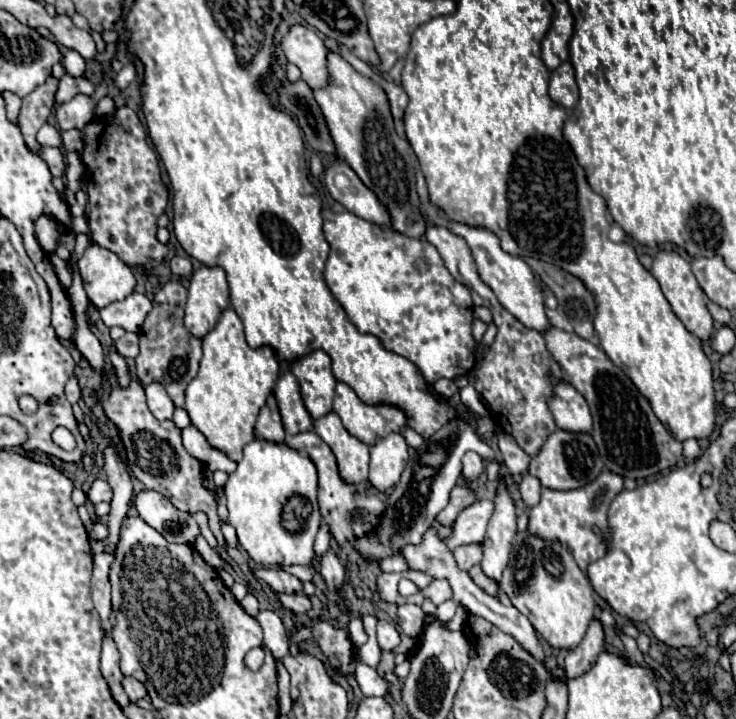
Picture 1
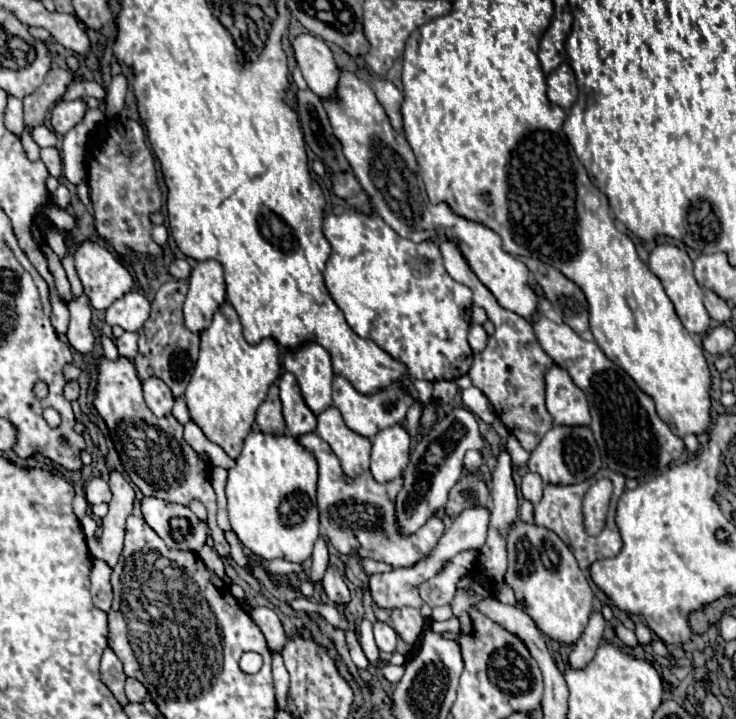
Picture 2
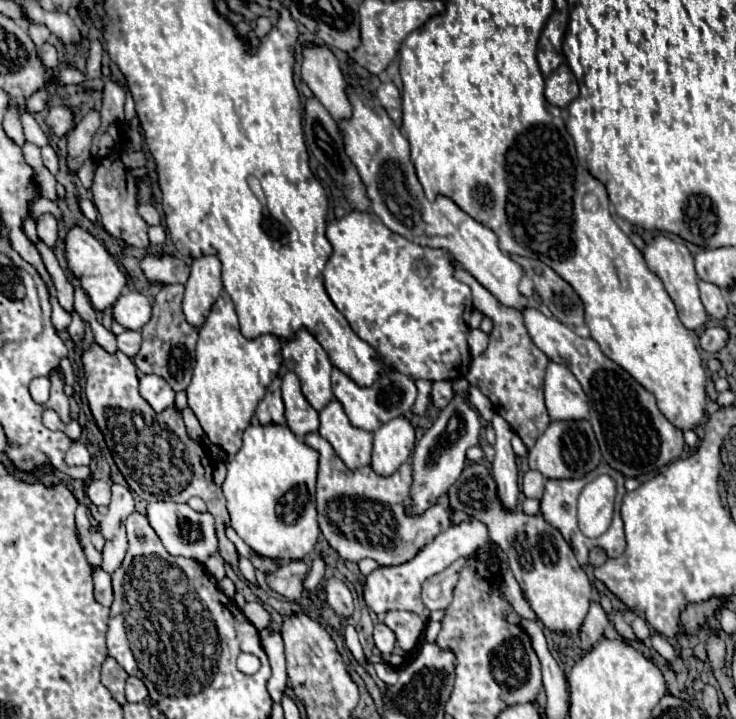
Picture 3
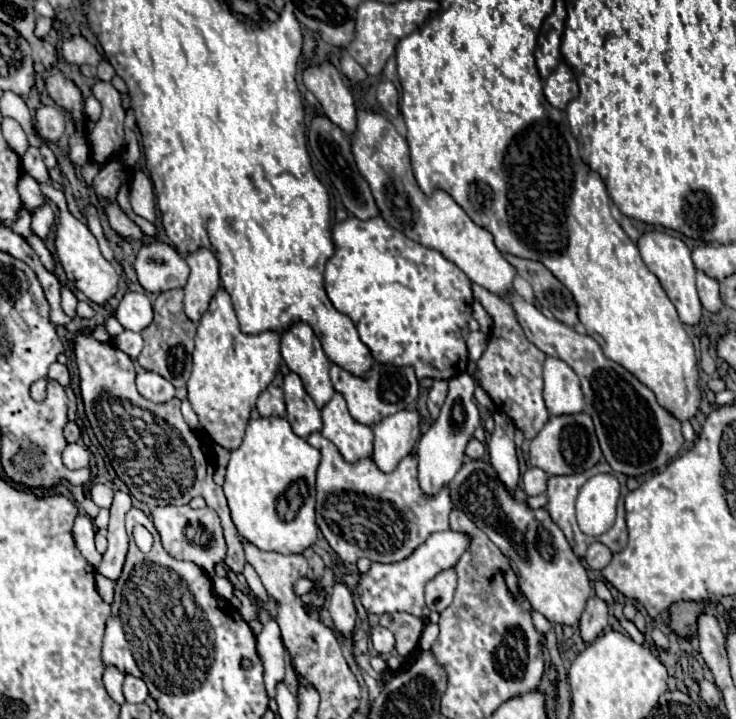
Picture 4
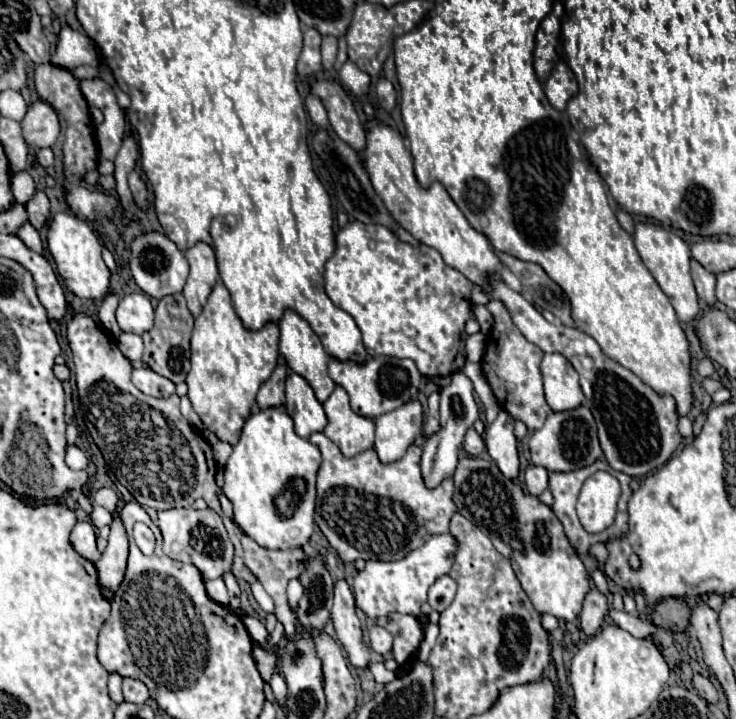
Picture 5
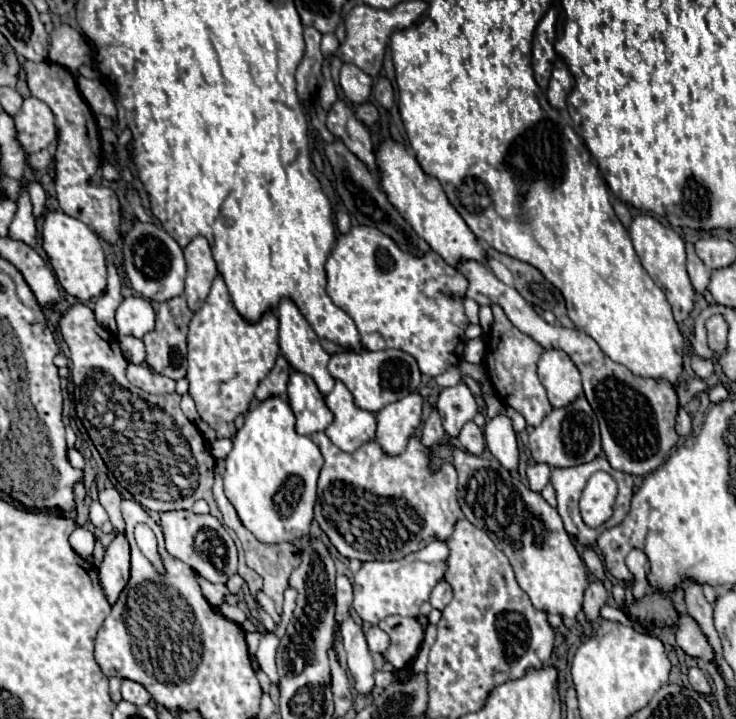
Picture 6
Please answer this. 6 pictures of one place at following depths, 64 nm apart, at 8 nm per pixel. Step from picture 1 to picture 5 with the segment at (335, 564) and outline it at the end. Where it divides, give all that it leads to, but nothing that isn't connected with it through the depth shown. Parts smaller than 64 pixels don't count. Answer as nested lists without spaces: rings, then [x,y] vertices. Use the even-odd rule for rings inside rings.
[[[338,580],[334,586],[334,608],[332,608],[332,624],[336,634],[348,652],[350,664],[356,670],[368,670],[370,666],[370,650],[362,636],[362,626],[356,616],[354,596],[346,580]]]

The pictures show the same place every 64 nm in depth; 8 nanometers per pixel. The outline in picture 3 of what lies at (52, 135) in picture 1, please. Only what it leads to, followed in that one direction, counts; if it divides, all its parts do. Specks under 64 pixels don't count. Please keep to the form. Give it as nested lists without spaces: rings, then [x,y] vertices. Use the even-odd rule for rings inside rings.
[[[16,104],[18,108],[18,114],[20,114],[20,122],[22,122],[22,128],[24,128],[24,134],[26,134],[26,140],[36,144],[36,146],[46,146],[48,144],[48,138],[46,138],[46,132],[38,126],[38,122],[34,120],[34,116],[20,104]]]

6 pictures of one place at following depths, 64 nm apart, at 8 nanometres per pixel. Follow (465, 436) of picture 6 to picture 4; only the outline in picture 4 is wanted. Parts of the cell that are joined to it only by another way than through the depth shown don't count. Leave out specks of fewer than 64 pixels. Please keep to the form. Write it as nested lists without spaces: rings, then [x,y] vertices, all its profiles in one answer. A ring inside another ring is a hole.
[[[472,438],[470,444],[466,446],[466,456],[468,458],[482,458],[484,452],[486,452],[486,446],[480,440],[476,440],[476,438]]]

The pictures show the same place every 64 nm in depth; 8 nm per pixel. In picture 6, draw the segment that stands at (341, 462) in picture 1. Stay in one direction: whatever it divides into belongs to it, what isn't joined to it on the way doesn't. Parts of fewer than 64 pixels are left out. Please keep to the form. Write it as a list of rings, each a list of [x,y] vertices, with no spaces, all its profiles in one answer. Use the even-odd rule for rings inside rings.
[[[336,380],[334,390],[326,396],[326,404],[334,412],[334,422],[326,428],[326,436],[340,450],[354,452],[358,446],[374,438],[374,414],[354,404],[354,396],[342,380]]]

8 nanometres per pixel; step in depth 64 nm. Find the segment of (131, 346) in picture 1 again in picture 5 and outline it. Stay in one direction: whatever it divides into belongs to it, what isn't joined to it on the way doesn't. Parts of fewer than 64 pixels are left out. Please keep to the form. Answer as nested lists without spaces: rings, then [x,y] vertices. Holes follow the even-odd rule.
[[[120,334],[118,338],[118,348],[120,352],[134,364],[140,364],[142,360],[142,352],[144,352],[144,346],[142,346],[142,338],[136,336],[136,334]]]

